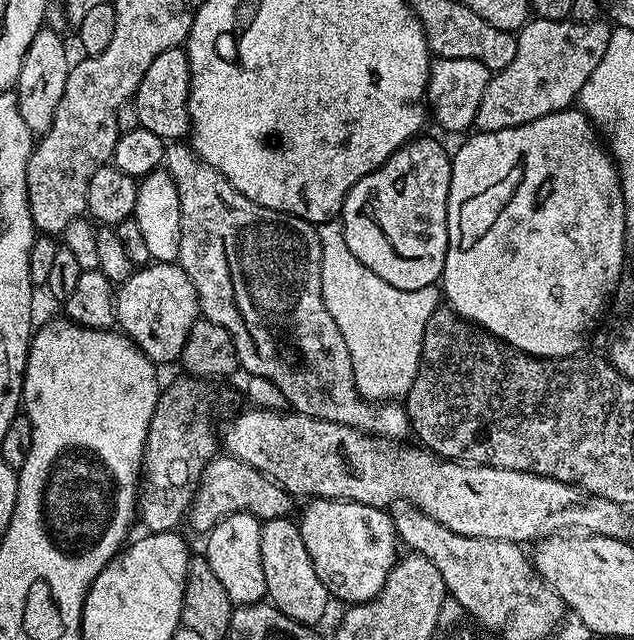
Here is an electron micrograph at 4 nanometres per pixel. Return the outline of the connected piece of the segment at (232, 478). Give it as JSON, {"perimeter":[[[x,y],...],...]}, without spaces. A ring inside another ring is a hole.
{"perimeter":[[[215,455],[198,479],[198,489],[194,492],[194,502],[188,514],[188,525],[190,521],[191,527],[199,535],[205,535],[212,532],[216,523],[237,513],[247,513],[263,523],[286,519],[291,516],[290,501],[291,494],[270,477],[256,471],[256,467],[229,455]]]}

